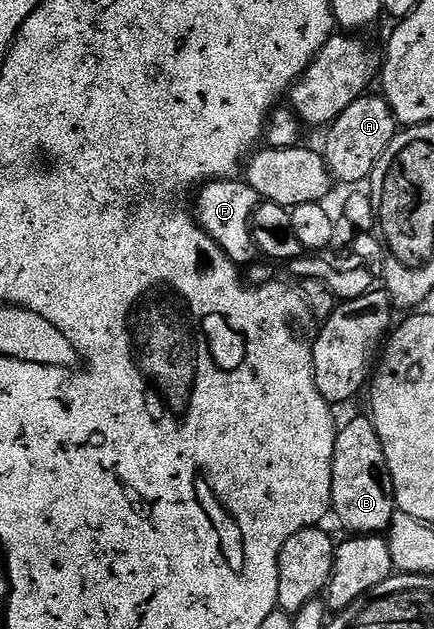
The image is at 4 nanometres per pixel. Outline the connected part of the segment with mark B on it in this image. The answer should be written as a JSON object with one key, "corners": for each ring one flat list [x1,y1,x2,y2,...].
{"corners":[[369,416,354,417,346,426,337,430,334,438,334,458,332,459,332,499,330,500,333,516,338,516,338,521,347,530,350,535,382,535,390,528,390,521,394,518,396,506,394,503,394,484,392,483,392,475,388,471,388,463,384,459,384,447,380,443,380,435,376,435,376,427,373,420]]}

